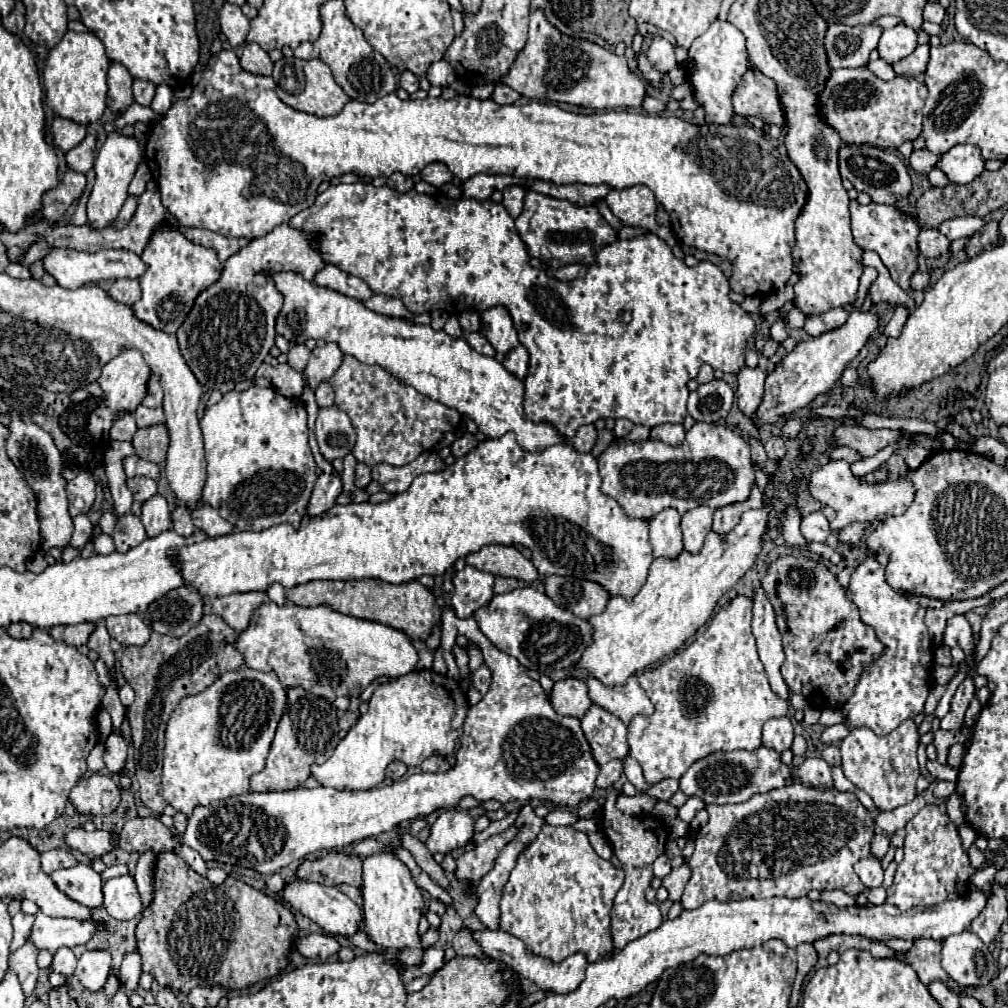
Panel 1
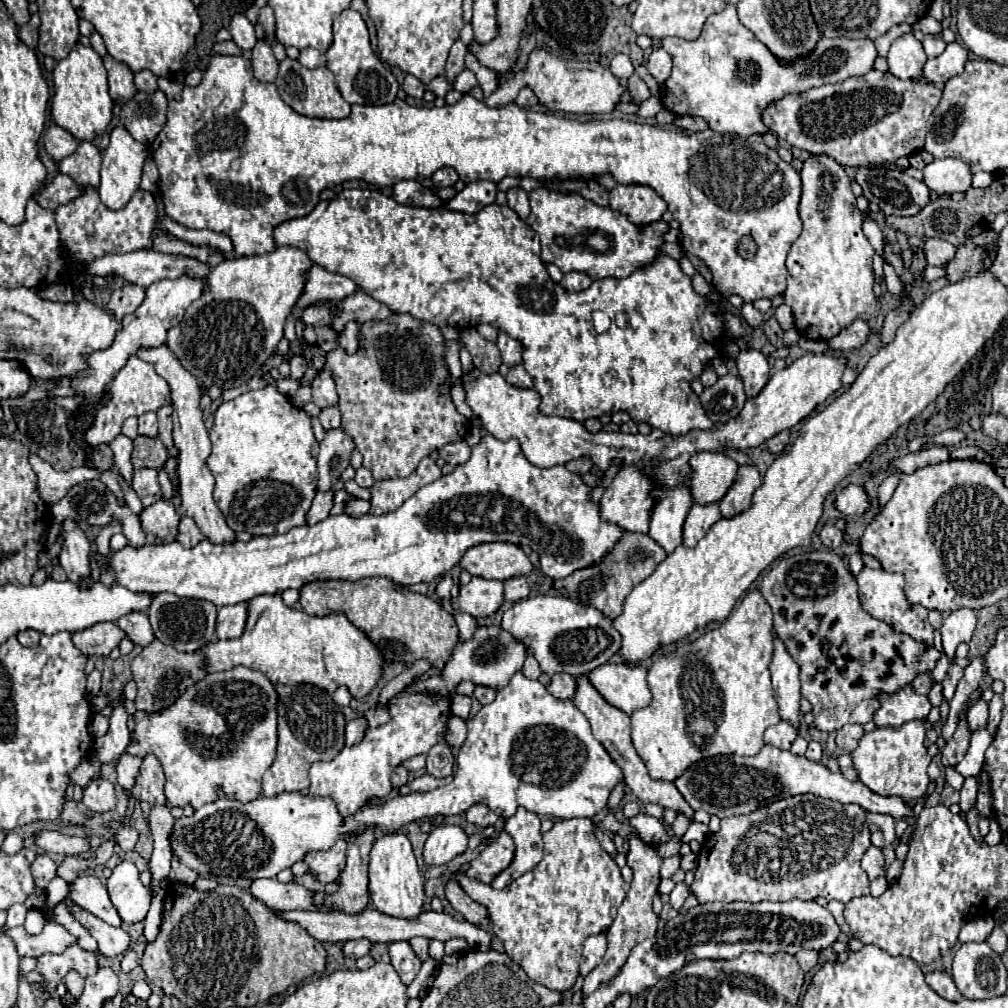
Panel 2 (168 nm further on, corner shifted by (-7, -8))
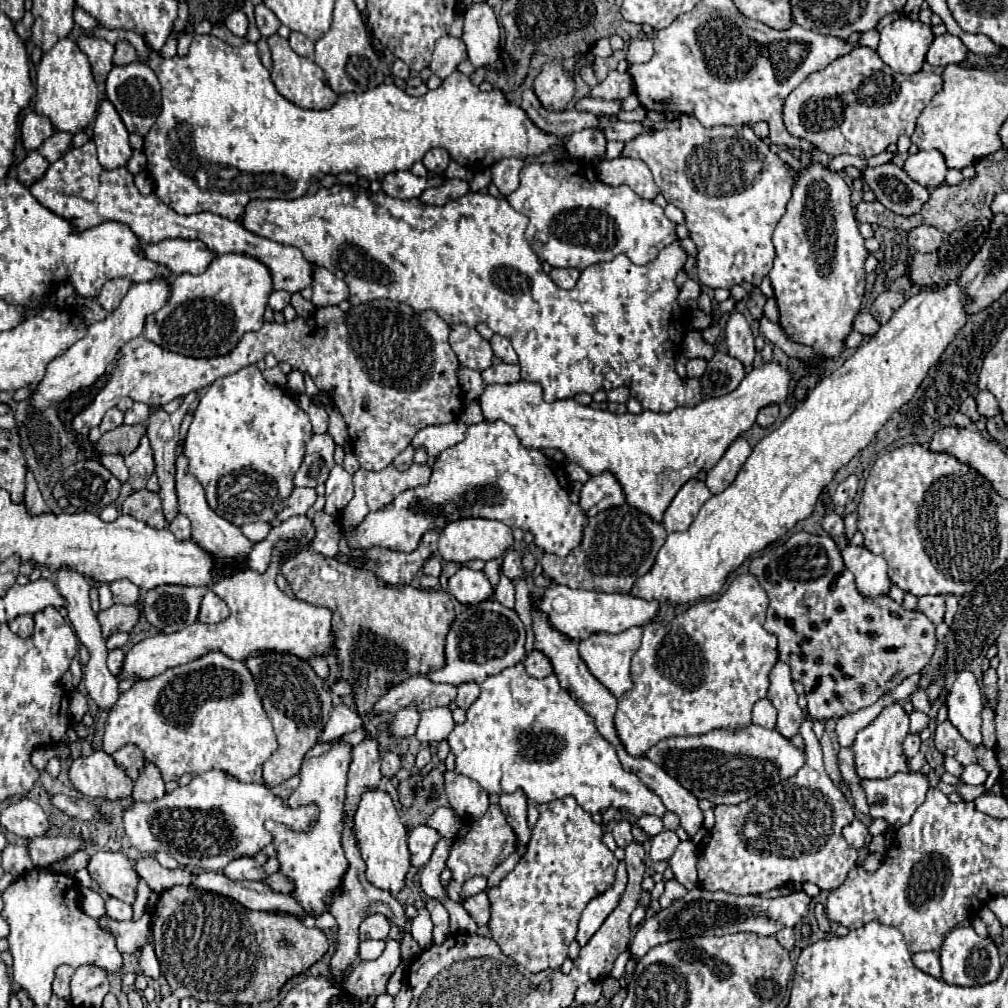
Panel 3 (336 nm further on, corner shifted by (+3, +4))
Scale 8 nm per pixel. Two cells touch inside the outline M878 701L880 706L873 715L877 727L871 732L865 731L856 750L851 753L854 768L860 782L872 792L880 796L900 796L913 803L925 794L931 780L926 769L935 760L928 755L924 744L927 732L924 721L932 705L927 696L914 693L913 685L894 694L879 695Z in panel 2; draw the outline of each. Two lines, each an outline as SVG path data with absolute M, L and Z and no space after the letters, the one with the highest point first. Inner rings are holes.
M913 685L904 687L894 694L878 696L880 706L873 715L877 727L898 727L911 720L926 721L932 705L927 696L914 693Z
M922 720L904 722L898 727L883 726L876 727L871 732L865 731L856 750L851 753L860 782L880 796L900 796L906 802L913 803L923 796L931 780L926 769L935 760L926 751L926 732Z

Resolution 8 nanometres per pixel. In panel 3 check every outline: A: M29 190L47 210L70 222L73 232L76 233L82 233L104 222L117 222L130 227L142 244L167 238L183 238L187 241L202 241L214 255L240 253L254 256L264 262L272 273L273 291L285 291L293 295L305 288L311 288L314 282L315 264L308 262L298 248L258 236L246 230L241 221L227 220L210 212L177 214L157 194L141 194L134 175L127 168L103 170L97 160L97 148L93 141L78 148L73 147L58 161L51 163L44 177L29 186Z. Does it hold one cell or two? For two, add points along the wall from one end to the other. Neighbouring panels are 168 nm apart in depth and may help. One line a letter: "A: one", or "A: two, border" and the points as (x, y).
A: one

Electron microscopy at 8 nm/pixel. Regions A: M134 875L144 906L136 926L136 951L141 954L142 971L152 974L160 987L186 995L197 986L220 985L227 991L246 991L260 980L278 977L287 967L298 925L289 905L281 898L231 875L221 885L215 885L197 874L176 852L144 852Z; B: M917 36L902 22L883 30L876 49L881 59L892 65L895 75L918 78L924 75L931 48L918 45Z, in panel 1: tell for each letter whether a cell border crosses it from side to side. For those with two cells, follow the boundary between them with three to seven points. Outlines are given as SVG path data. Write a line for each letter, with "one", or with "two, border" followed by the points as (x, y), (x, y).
A: two, border (157, 852), (152, 875), (152, 897), (148, 906), (144, 909)
B: two, border (917, 44), (910, 53), (891, 64)

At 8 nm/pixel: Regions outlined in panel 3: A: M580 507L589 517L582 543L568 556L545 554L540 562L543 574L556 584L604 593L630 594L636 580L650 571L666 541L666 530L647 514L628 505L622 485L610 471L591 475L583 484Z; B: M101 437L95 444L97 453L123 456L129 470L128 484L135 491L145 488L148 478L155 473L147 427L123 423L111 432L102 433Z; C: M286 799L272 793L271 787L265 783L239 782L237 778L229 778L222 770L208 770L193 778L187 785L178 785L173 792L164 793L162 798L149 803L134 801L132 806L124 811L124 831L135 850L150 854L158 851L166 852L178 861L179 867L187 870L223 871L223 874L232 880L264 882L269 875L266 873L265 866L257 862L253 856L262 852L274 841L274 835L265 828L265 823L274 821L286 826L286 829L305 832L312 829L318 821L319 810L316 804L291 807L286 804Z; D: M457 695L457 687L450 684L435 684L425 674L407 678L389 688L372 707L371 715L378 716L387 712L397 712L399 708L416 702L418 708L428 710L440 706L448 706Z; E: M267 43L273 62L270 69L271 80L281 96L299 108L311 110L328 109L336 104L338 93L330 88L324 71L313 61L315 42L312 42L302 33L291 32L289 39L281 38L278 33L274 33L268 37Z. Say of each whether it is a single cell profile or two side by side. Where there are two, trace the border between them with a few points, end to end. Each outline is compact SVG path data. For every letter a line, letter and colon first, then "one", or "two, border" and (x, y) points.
A: two, border (626, 503), (617, 507), (603, 509), (589, 517)
B: two, border (146, 435), (136, 447), (124, 457)
C: two, border (252, 857), (237, 857), (223, 871)
D: one
E: two, border (289, 39), (288, 44), (291, 49), (300, 55), (312, 59)

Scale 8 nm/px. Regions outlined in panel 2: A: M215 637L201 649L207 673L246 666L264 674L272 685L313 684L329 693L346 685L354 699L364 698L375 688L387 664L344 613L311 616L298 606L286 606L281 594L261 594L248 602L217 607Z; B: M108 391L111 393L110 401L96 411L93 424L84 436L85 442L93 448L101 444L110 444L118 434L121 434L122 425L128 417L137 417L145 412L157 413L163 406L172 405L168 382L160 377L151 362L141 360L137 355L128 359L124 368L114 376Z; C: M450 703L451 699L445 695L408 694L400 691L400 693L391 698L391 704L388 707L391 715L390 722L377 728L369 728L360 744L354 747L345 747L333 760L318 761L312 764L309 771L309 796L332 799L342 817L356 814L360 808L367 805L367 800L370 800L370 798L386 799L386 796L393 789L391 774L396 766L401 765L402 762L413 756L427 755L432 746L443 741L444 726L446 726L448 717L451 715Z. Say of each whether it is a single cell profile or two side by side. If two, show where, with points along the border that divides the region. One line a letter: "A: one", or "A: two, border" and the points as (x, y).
A: two, border (247, 602), (245, 624), (240, 635), (227, 639), (216, 638)
B: one
C: one

